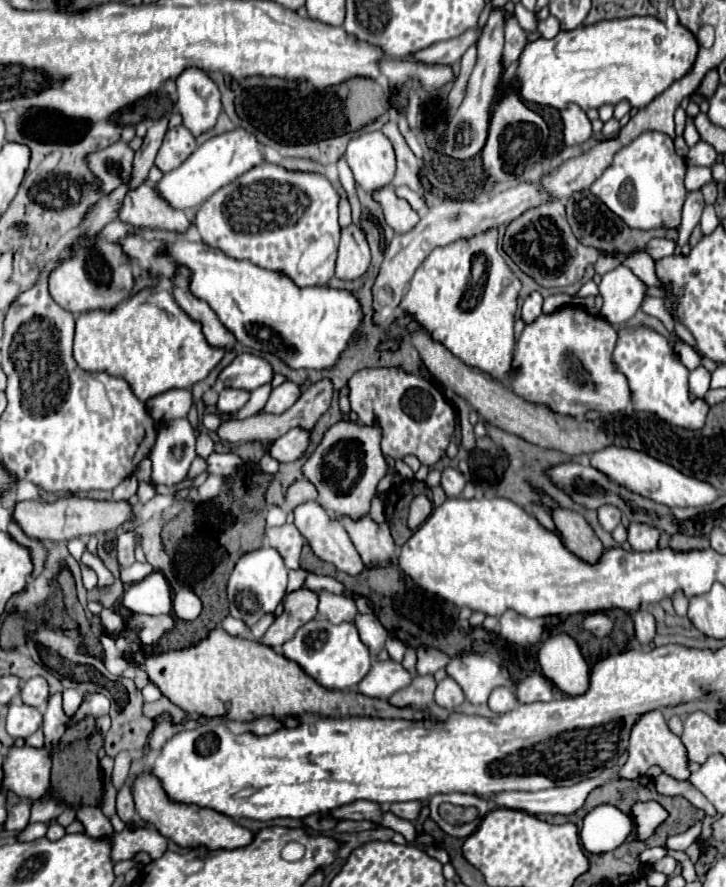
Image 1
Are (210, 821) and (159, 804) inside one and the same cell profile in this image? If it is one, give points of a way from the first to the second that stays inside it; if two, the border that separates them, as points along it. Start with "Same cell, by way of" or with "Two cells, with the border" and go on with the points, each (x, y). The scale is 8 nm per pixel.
Same cell, by way of (185, 815)

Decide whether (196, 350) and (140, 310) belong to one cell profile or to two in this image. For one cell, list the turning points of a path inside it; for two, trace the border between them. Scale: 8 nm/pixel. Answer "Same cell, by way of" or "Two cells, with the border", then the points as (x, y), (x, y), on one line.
Same cell, by way of (186, 328), (174, 329)

